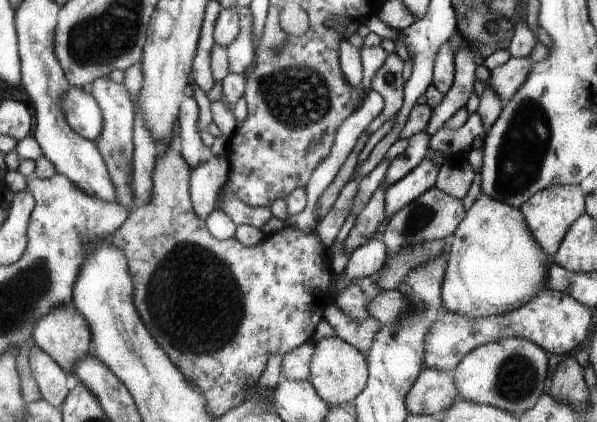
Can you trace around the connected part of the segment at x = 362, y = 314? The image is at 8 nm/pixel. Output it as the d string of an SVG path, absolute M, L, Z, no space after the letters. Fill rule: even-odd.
M373 273L373 275L363 277L363 279L355 279L347 289L343 289L339 293L337 299L333 299L345 317L355 319L355 321L361 321L361 319L369 317L369 313L367 313L365 307L381 291L375 285L377 275L379 273Z

